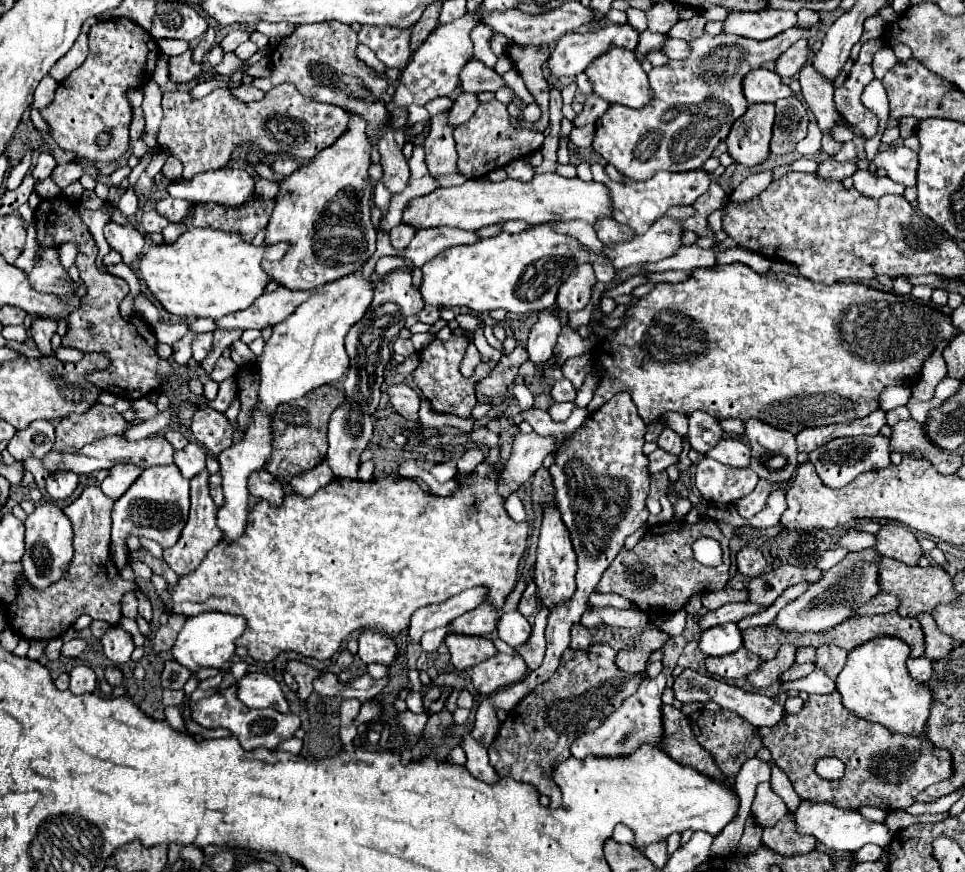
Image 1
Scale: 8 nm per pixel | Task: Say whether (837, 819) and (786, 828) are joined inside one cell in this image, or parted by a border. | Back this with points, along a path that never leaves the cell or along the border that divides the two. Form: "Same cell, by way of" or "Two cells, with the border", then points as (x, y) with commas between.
Two cells, with the border (793, 812), (796, 815), (796, 822), (798, 825), (799, 833), (802, 833), (803, 835), (815, 836), (818, 842)

